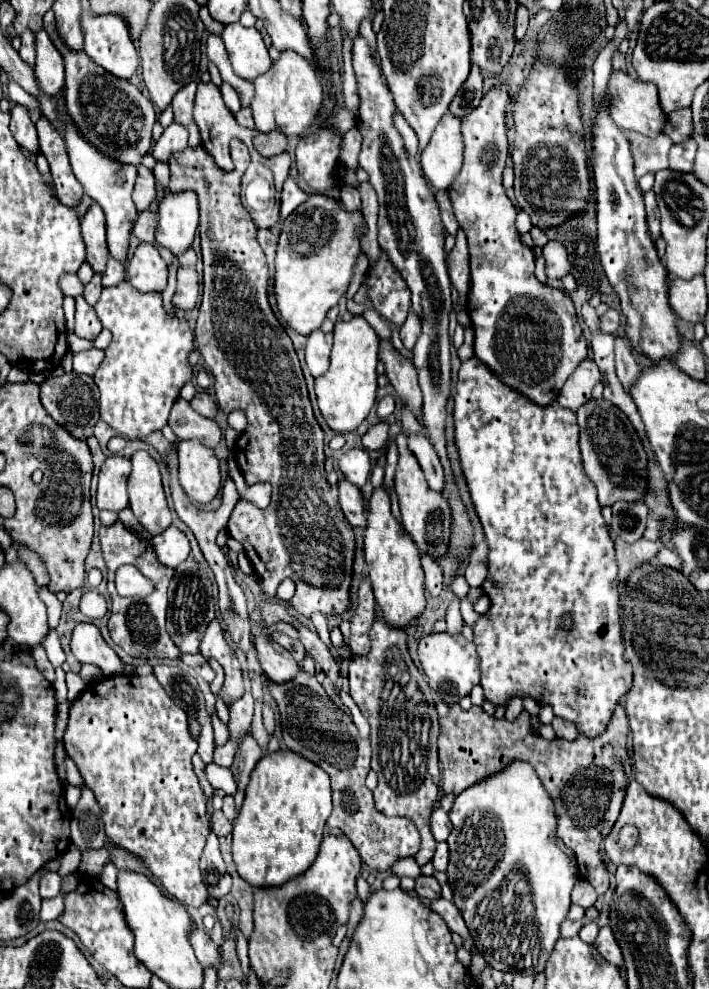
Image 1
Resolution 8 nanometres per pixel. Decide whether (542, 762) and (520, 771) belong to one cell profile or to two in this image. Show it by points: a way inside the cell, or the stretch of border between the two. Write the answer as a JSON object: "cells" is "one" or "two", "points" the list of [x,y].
{"cells":"two","points":[[482,781],[492,776],[498,770],[503,770],[505,765],[508,765],[511,761],[520,759],[533,766],[553,801]]}

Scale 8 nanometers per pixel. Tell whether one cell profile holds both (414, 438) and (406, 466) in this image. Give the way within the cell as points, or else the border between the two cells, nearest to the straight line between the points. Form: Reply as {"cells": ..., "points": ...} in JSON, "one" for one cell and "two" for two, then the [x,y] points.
{"cells":"two","points":[[408,436],[407,447],[419,462],[427,483],[435,491],[442,492]]}

